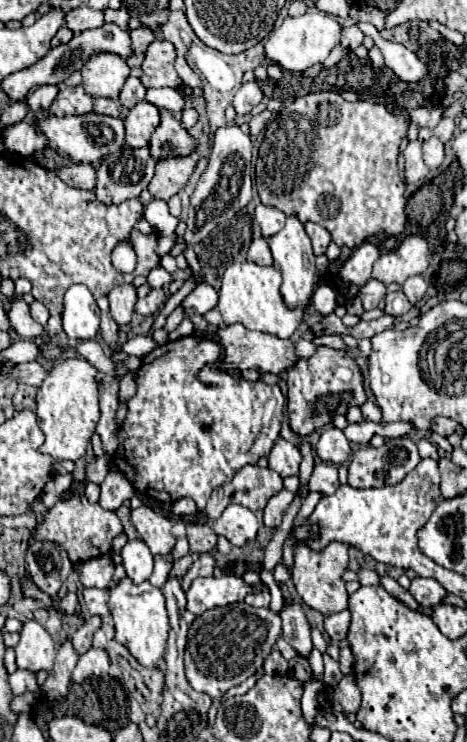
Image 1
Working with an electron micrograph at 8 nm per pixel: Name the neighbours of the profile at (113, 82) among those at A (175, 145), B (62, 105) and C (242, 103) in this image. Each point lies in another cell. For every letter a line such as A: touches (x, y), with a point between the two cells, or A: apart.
A: apart
B: touches (86, 92)
C: apart

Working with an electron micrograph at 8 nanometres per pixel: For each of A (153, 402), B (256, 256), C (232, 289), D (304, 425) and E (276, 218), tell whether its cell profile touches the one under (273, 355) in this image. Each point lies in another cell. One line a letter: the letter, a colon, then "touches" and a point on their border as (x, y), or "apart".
A: touches (221, 358)
B: apart
C: touches (258, 330)
D: touches (291, 367)
E: apart

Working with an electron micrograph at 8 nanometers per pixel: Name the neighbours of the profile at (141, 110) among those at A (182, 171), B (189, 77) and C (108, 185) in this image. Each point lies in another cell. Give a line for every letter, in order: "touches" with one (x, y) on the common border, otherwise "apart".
A: apart
B: apart
C: touches (135, 148)

